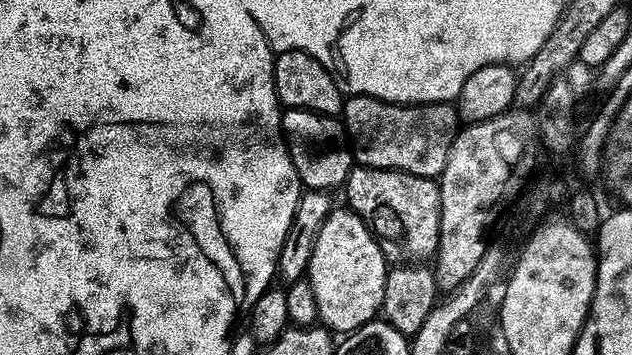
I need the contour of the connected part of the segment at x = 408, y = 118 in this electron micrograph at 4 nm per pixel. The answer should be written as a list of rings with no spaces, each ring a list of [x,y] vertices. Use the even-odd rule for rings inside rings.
[[[356,95],[344,102],[341,119],[359,167],[370,167],[372,171],[400,171],[422,179],[442,177],[461,130],[459,112],[450,103],[404,105],[364,95]]]

